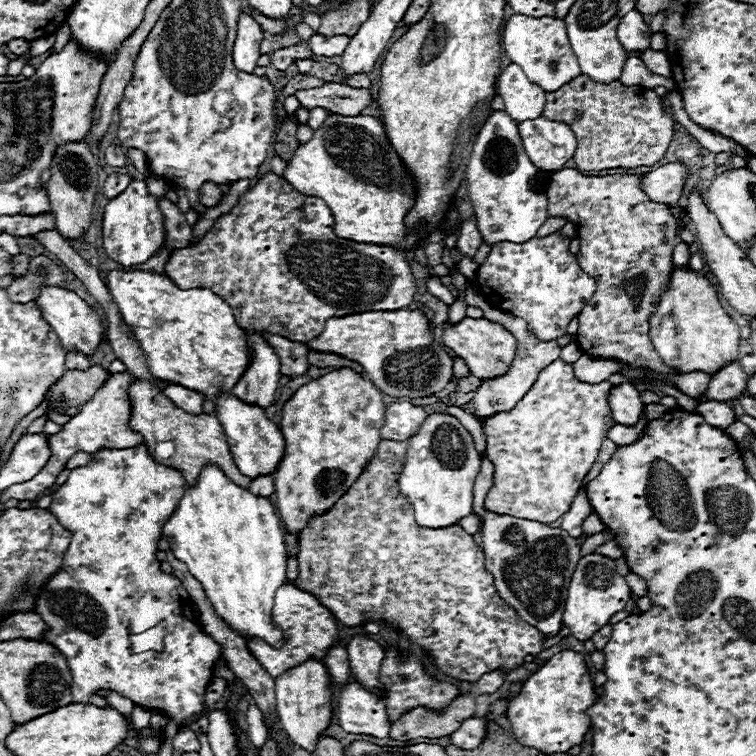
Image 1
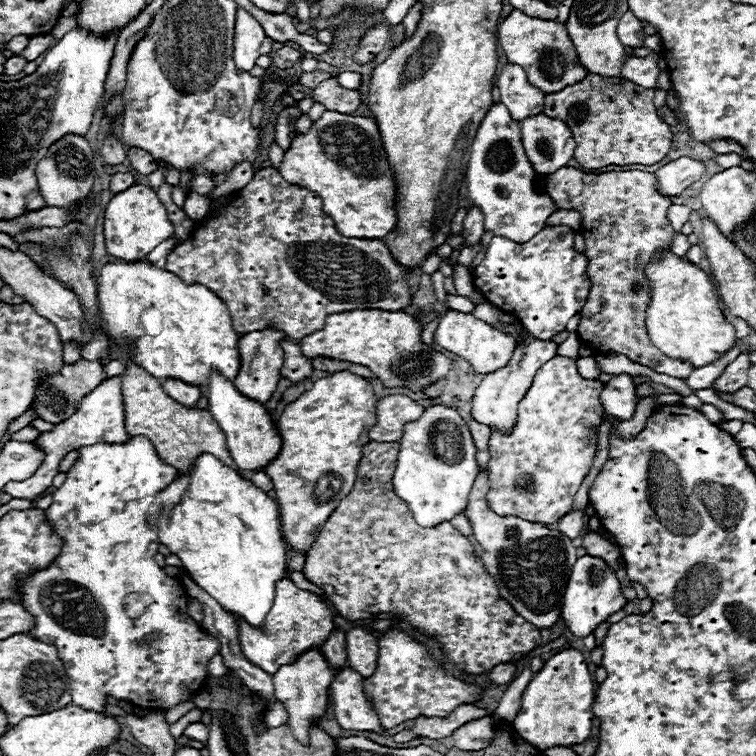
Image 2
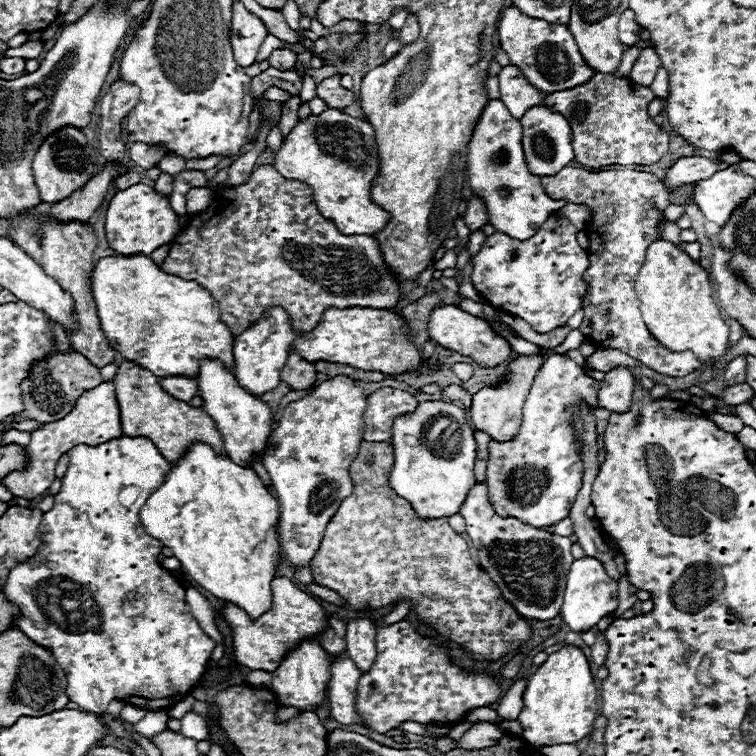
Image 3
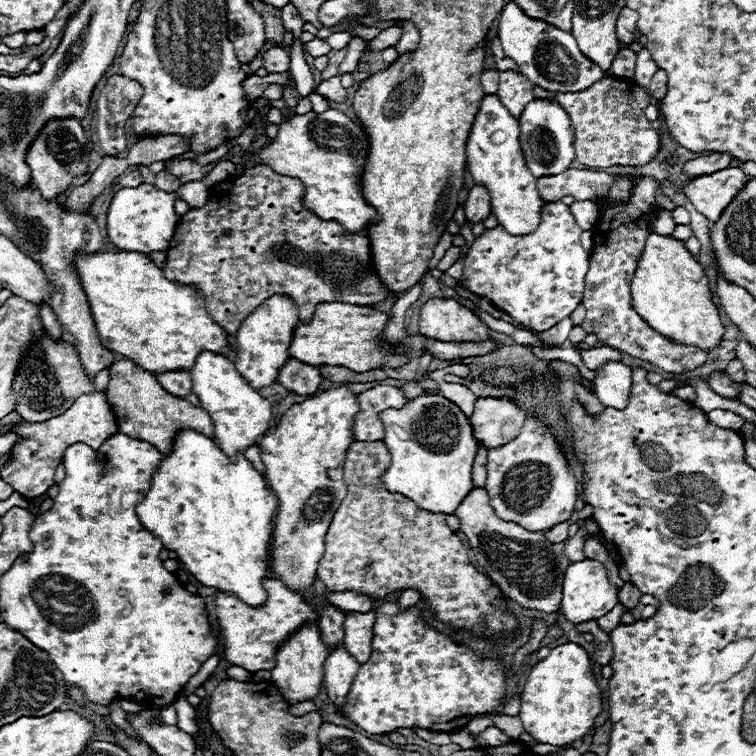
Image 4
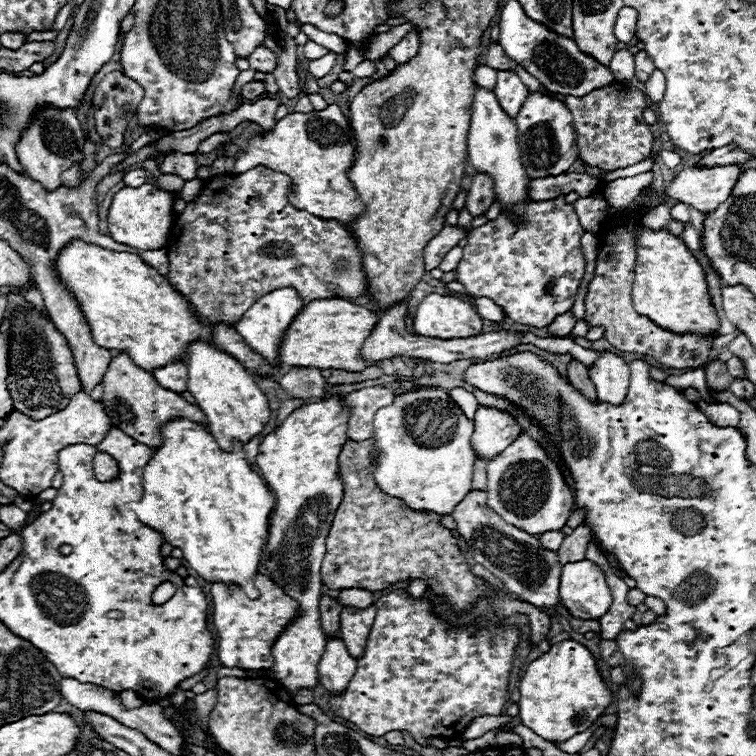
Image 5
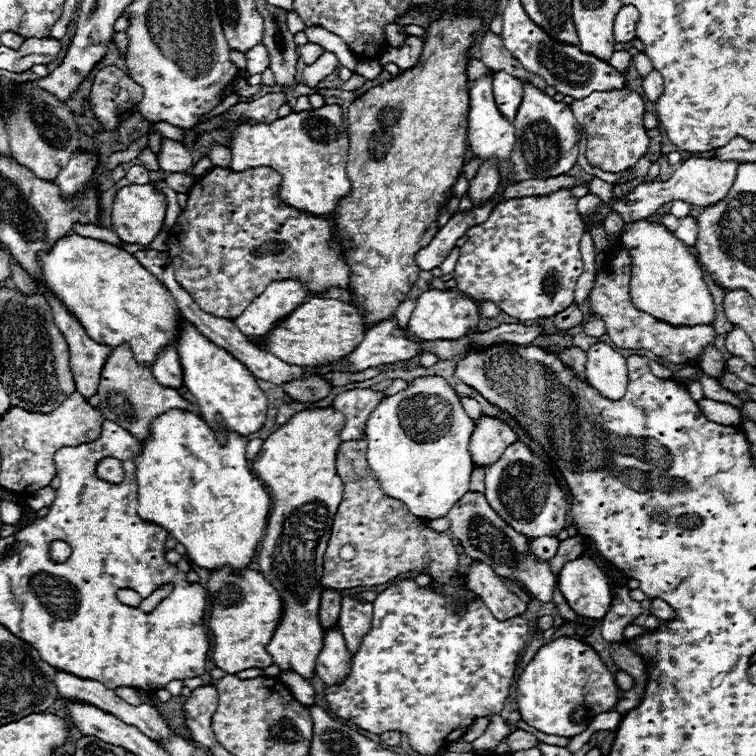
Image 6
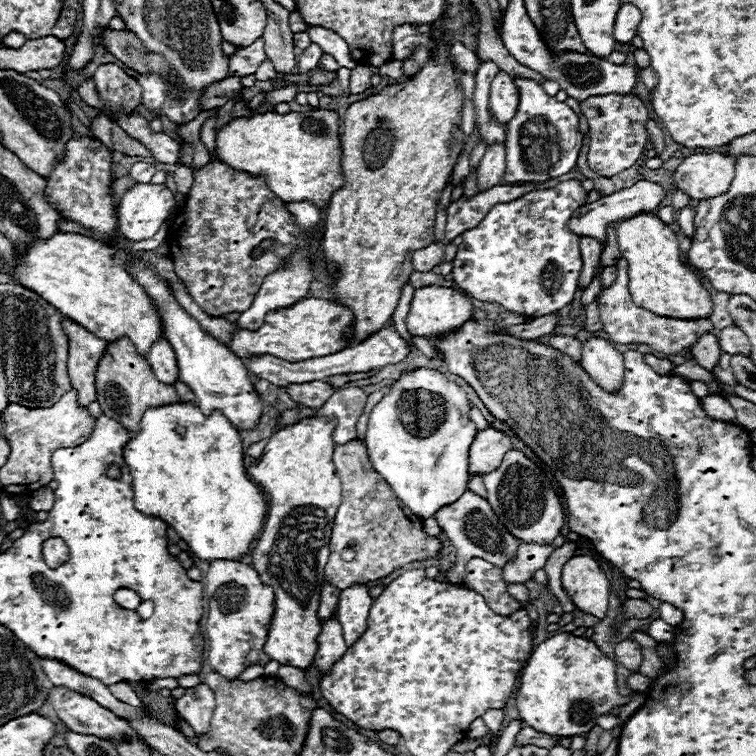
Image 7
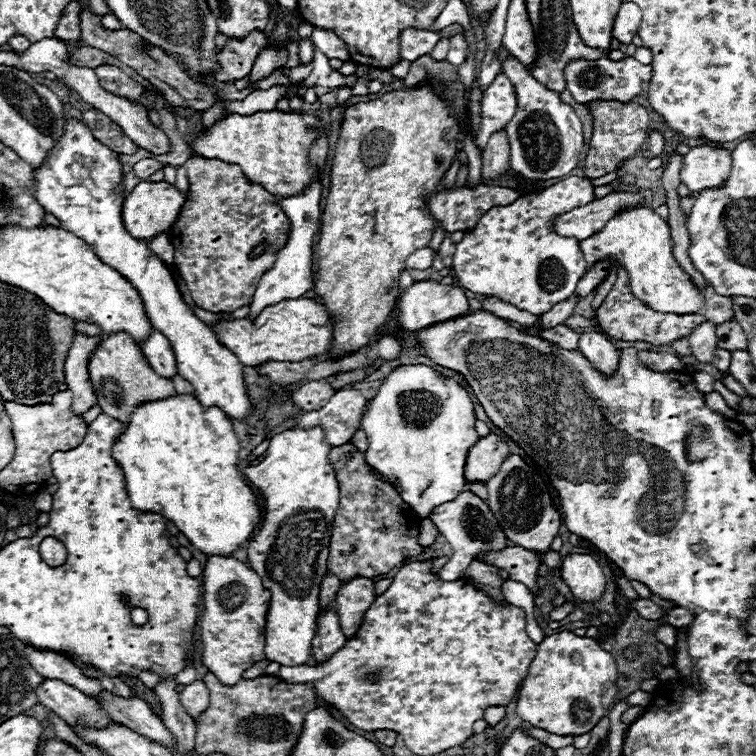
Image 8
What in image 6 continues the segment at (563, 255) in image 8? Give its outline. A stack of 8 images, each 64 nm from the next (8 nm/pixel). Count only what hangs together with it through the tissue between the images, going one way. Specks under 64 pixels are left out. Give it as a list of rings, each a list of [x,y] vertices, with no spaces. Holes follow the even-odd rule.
[[[560,190],[552,196],[524,196],[498,204],[484,224],[478,224],[464,234],[466,244],[460,248],[460,258],[454,268],[458,290],[478,302],[492,300],[518,322],[542,322],[572,306],[576,280],[582,274],[578,246],[586,232],[580,214],[576,212],[576,202],[578,200],[570,196],[570,190]]]

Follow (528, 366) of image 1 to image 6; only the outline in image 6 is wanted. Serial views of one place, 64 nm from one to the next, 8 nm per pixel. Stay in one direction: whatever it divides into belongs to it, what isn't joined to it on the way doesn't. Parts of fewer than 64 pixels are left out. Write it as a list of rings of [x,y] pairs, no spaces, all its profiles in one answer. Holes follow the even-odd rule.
[[[455,247],[447,256],[447,258],[444,260],[444,262],[442,262],[442,264],[439,266],[439,268],[442,271],[442,274],[448,274],[454,270],[459,256],[460,256],[460,248]],[[484,416],[476,422],[474,434],[470,438],[470,452],[476,466],[494,464],[508,444],[516,442],[516,432],[508,422],[492,416]]]

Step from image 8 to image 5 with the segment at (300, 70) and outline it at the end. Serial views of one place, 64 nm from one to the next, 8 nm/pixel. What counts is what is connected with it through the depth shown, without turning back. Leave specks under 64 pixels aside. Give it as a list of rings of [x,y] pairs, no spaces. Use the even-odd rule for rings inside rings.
[[[308,40],[306,46],[302,48],[302,52],[304,52],[304,58],[306,58],[306,60],[316,60],[316,58],[326,56],[330,50],[324,48],[324,46],[320,46],[320,44],[316,44],[316,42],[312,42],[312,40]]]

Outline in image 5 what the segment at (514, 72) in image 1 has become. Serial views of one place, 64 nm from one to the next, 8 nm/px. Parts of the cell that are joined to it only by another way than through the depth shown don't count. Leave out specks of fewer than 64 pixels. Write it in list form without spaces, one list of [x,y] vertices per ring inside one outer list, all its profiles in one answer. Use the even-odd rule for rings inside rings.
[[[500,70],[498,72],[498,84],[494,88],[496,98],[500,100],[500,106],[504,108],[504,112],[512,118],[518,116],[524,100],[528,98],[528,88],[524,86],[524,82],[518,78],[518,74],[508,72],[508,70]]]

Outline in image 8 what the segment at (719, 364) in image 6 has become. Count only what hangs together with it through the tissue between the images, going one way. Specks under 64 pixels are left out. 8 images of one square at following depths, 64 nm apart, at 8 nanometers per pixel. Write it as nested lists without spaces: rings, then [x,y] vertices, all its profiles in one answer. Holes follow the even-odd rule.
[[[704,322],[688,338],[690,350],[692,350],[692,354],[694,354],[694,358],[698,362],[704,362],[704,364],[710,364],[712,362],[714,350],[718,348],[718,338],[716,338],[714,330],[716,330],[716,326],[712,322]]]

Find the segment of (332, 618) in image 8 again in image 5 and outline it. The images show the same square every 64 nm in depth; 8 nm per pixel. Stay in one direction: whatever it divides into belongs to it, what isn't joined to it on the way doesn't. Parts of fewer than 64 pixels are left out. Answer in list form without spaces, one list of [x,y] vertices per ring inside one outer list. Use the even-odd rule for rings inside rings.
[[[340,638],[326,642],[326,652],[318,664],[320,684],[332,694],[340,696],[356,672],[356,660],[348,654]]]

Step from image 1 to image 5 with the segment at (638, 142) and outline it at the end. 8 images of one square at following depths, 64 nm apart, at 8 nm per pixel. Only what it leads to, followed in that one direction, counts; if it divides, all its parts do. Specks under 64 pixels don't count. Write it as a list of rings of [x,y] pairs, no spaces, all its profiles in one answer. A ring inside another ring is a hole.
[[[612,82],[610,86],[596,88],[580,98],[566,96],[564,104],[572,112],[578,156],[588,166],[616,170],[634,166],[650,156],[654,136],[642,118],[642,112],[650,102],[642,90],[628,86],[628,82]]]

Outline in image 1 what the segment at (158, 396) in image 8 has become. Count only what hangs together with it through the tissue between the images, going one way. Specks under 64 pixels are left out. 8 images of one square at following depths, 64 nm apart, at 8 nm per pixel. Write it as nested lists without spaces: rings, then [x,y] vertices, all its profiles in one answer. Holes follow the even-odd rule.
[[[136,380],[130,386],[130,400],[132,400],[130,426],[134,432],[140,432],[144,436],[148,452],[155,462],[162,466],[172,466],[178,472],[182,472],[188,486],[196,486],[198,476],[204,470],[204,466],[214,464],[234,484],[238,484],[240,488],[246,488],[246,490],[250,488],[250,478],[240,474],[240,470],[236,468],[234,458],[228,448],[224,428],[216,420],[214,414],[200,414],[200,416],[186,414],[170,398],[166,398],[158,388],[152,388],[152,384],[148,384],[144,380]]]

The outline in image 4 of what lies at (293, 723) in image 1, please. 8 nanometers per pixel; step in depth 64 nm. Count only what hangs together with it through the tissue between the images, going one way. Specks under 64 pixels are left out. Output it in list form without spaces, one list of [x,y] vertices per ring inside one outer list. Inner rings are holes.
[[[316,624],[302,626],[296,634],[292,634],[276,654],[276,668],[272,670],[272,684],[280,690],[282,698],[288,704],[300,704],[314,700],[320,694],[324,680],[324,662],[328,658],[328,648],[320,640],[320,630]]]

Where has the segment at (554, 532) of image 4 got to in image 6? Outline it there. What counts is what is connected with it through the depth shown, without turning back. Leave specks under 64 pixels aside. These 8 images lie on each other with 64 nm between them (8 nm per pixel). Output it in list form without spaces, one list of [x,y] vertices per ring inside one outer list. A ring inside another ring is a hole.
[[[540,536],[532,540],[532,552],[540,558],[552,558],[560,546],[558,536]]]

